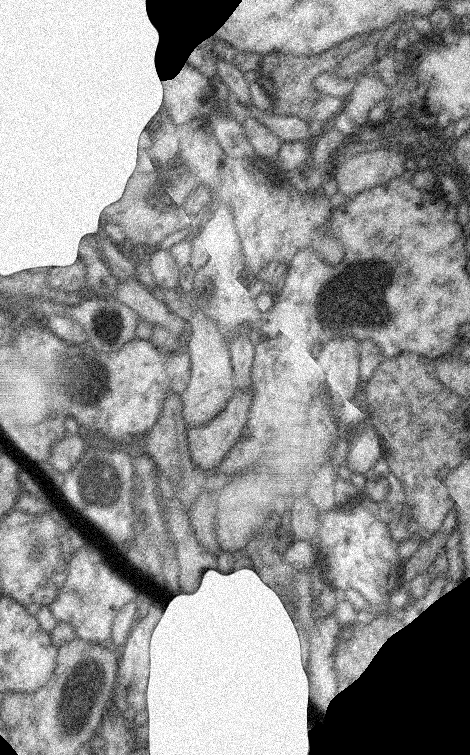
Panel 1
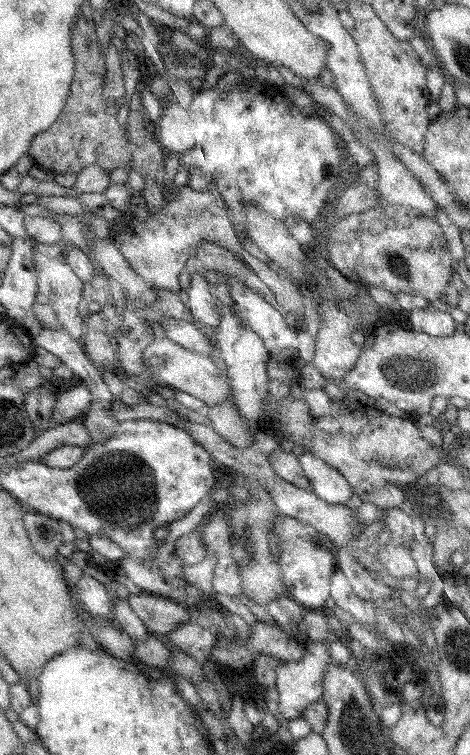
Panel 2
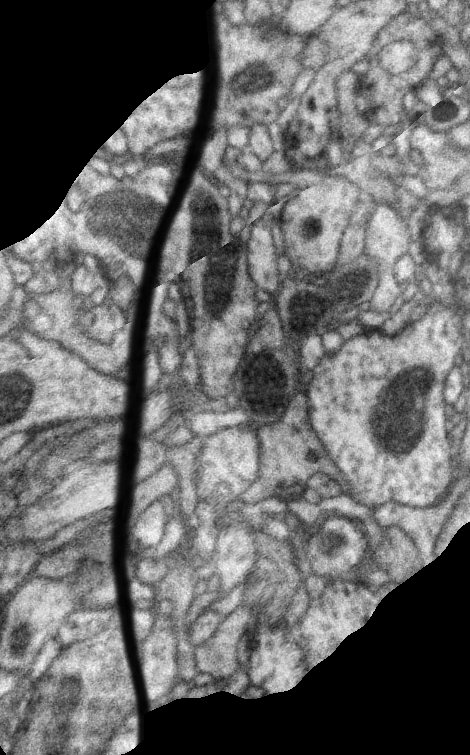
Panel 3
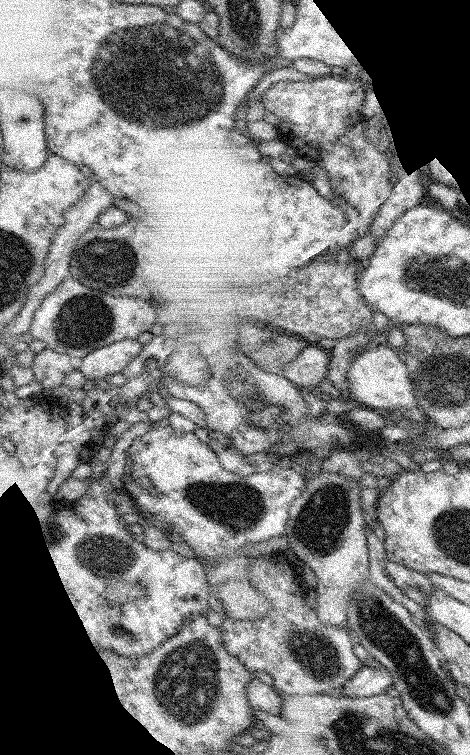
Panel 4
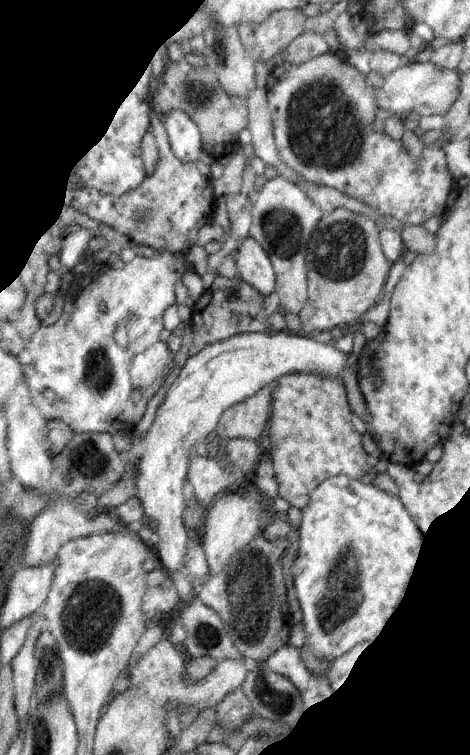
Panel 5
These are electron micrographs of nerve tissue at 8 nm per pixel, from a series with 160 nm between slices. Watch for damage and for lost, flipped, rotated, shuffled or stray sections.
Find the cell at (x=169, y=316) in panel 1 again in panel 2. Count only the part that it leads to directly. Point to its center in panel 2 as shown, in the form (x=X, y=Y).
(x=76, y=403)

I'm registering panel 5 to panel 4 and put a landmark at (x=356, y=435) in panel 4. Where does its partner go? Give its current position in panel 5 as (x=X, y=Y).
(x=179, y=492)

